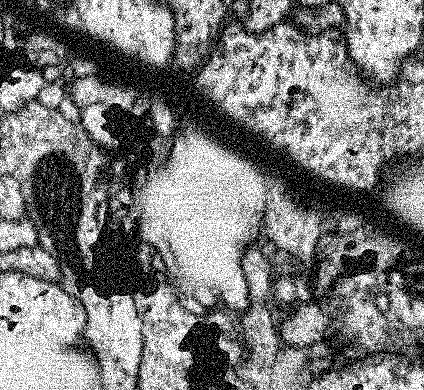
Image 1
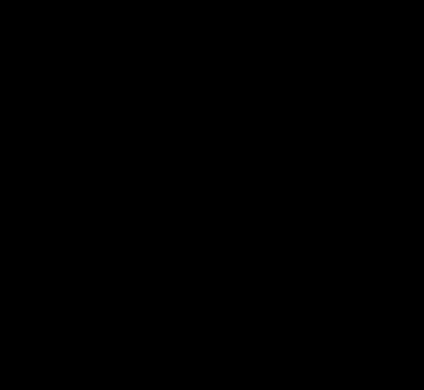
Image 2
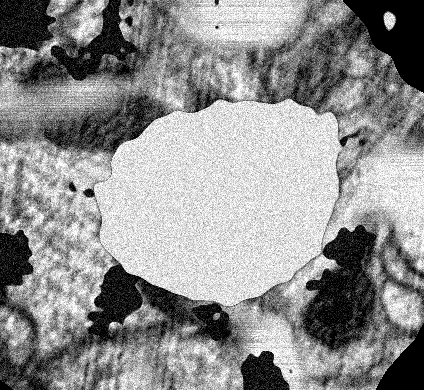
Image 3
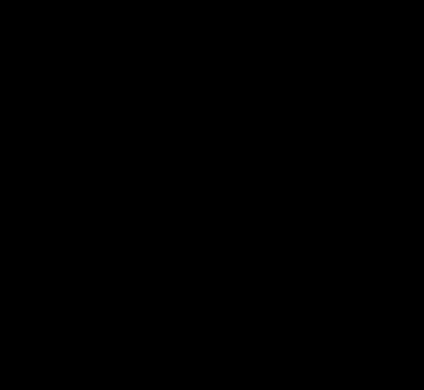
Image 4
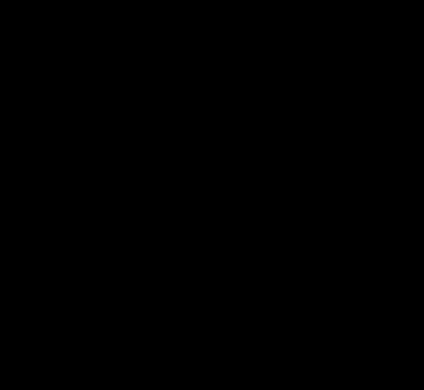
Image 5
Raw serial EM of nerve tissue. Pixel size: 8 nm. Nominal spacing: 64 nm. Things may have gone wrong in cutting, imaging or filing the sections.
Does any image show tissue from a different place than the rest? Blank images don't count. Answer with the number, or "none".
none

